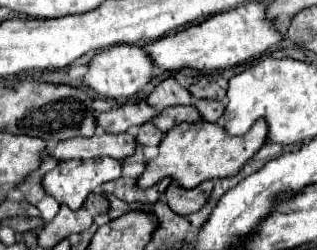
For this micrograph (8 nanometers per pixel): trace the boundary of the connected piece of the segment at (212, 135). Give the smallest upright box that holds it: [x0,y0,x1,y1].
[137,119,267,189]

